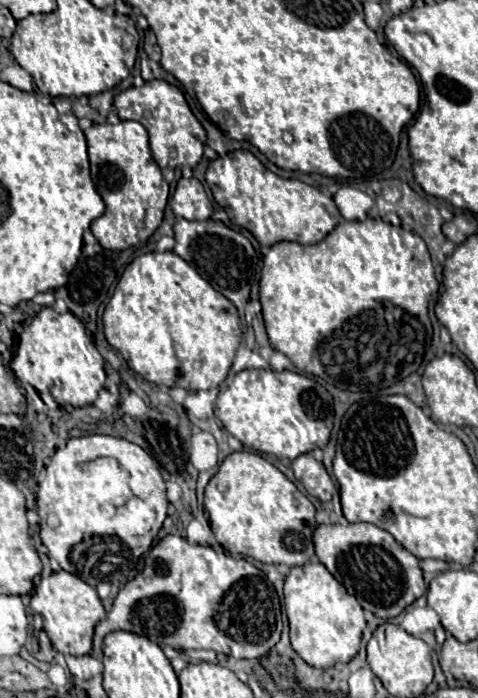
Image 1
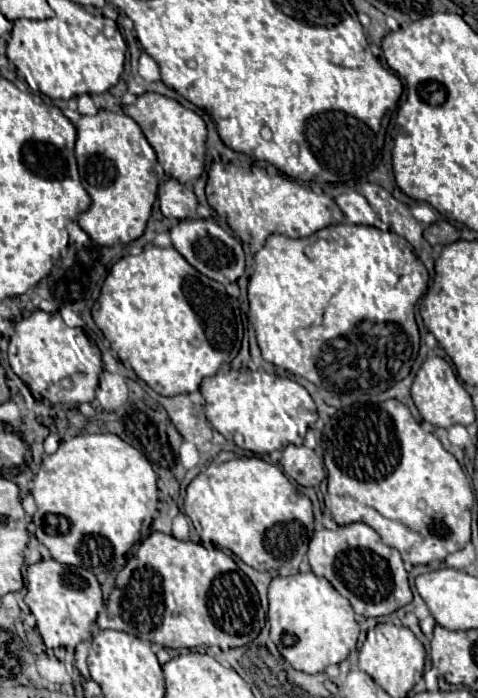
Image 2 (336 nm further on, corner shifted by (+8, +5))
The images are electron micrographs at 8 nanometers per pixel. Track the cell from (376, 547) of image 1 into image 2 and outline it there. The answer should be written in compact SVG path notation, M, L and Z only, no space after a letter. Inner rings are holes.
M356 522L338 530L314 532L308 548L308 562L316 576L326 578L342 596L346 596L356 614L364 618L392 614L412 602L408 572L396 548L386 546L366 524Z

